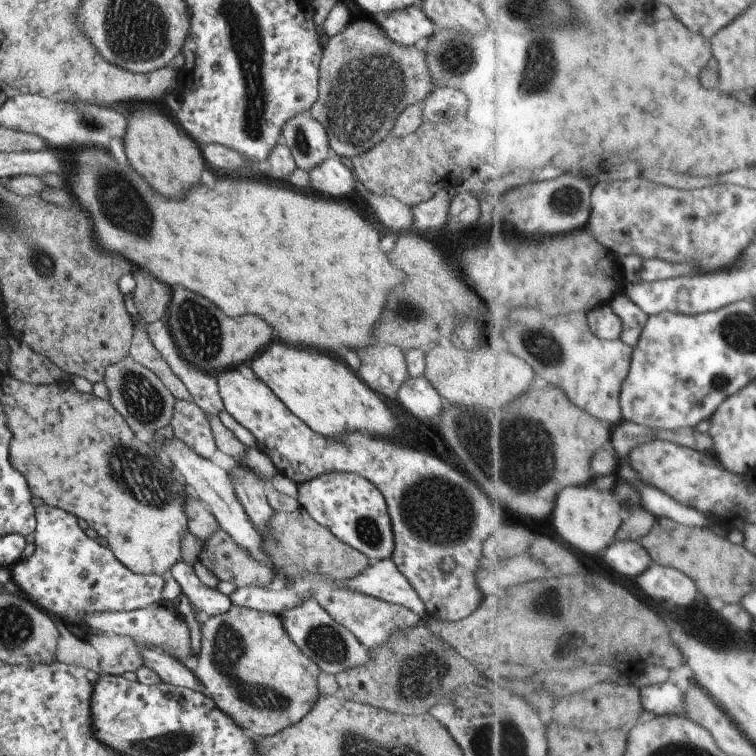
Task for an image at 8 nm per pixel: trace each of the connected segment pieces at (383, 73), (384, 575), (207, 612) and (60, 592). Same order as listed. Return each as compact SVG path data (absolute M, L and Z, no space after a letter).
M368 17L350 19L346 25L322 49L317 98L307 111L326 129L333 154L350 159L383 140L401 111L422 102L434 85L418 45L393 42Z
M390 558L369 562L357 576L341 581L340 585L389 604L404 606L421 620L426 617L423 601Z
M179 560L169 568L167 574L175 579L181 588L181 593L188 598L201 616L209 618L227 612L228 597L215 589L207 588L204 584L199 584L192 565Z
M47 505L37 506L34 512L36 527L33 532L34 550L28 558L10 564L8 569L12 582L25 592L26 596L40 611L61 619L67 625L79 624L83 616L93 612L129 612L161 600L160 592L164 579L157 574L139 574L125 568L115 558L109 547L101 546L88 537L77 525L75 516L61 508Z

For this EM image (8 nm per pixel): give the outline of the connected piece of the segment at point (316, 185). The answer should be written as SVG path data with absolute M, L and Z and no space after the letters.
M328 156L321 160L315 168L307 172L311 188L329 198L345 200L355 189L355 178L351 170L337 157Z

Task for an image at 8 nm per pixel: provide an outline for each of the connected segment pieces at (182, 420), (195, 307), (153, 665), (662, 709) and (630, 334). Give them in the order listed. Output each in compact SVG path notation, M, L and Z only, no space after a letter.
M175 400L168 424L171 426L173 438L181 440L187 448L191 448L191 452L201 456L203 460L210 460L217 450L205 411L193 401Z
M173 288L165 322L179 354L187 360L187 364L215 374L225 368L235 368L237 364L246 364L275 338L273 330L261 318L227 318L211 302L185 288Z
M141 648L139 656L143 656L142 666L147 666L149 670L155 671L161 682L179 688L189 688L199 694L203 693L200 688L203 686L197 680L197 676L193 671L187 670L185 664L181 664L179 660L175 660L165 653L153 652L150 648Z
M666 681L642 685L639 689L645 710L656 716L682 714L683 706L685 706L685 692L677 684Z
M620 292L613 299L613 310L615 314L621 318L623 323L623 332L621 340L631 345L637 346L642 336L643 326L647 324L649 315L634 300L629 300L627 296L623 296Z

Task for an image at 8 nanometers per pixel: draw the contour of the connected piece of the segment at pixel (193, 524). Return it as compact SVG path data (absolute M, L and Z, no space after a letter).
M194 494L187 496L187 500L183 502L183 514L187 520L188 532L191 532L199 540L206 541L212 533L220 528L207 506Z

